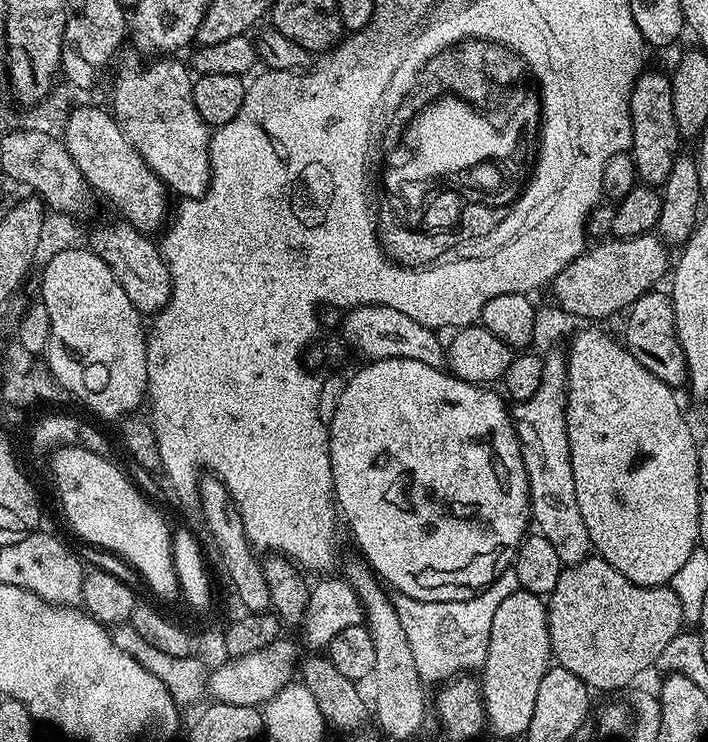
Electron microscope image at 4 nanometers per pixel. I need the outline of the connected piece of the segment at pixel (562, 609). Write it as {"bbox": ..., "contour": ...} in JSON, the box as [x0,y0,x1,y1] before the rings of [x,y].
{"bbox":[547,554,685,692],"contour":[[[599,554],[589,555],[588,559],[569,564],[558,578],[558,586],[554,586],[552,595],[547,597],[548,633],[555,663],[561,668],[570,670],[570,674],[578,674],[589,689],[600,692],[616,692],[627,684],[632,684],[648,667],[655,665],[662,650],[685,627],[682,614],[682,602],[678,602],[678,594],[670,586],[647,588],[630,582],[610,562],[606,562]]]}

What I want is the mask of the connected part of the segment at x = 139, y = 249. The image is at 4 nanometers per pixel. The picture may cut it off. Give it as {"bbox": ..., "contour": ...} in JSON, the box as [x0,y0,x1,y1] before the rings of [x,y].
{"bbox":[88,220,172,316],"contour":[[[125,220],[102,224],[88,234],[89,249],[98,254],[126,291],[130,302],[144,316],[154,316],[165,307],[172,296],[172,276],[157,243],[145,233],[137,231]]]}

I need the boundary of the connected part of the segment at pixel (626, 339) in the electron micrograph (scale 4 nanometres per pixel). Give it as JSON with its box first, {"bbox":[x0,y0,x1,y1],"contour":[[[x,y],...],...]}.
{"bbox":[622,290,688,390],"contour":[[[660,290],[642,294],[642,298],[638,298],[627,309],[627,316],[622,343],[628,352],[634,354],[634,358],[638,358],[638,362],[642,362],[642,366],[646,366],[650,374],[654,374],[654,378],[658,378],[669,388],[676,390],[679,389],[679,384],[680,387],[687,385],[688,367],[682,354],[682,346],[678,342],[671,295],[664,293],[663,296]]]}

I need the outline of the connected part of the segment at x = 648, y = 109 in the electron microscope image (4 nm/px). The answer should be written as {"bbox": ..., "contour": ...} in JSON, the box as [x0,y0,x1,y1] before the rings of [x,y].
{"bbox":[630,71,682,186],"contour":[[[641,71],[634,82],[634,90],[630,94],[630,114],[632,115],[632,147],[630,157],[636,163],[636,176],[641,185],[662,186],[670,178],[670,170],[674,170],[674,162],[681,151],[682,137],[678,130],[678,122],[674,118],[674,98],[672,82],[667,75],[660,72]]]}

